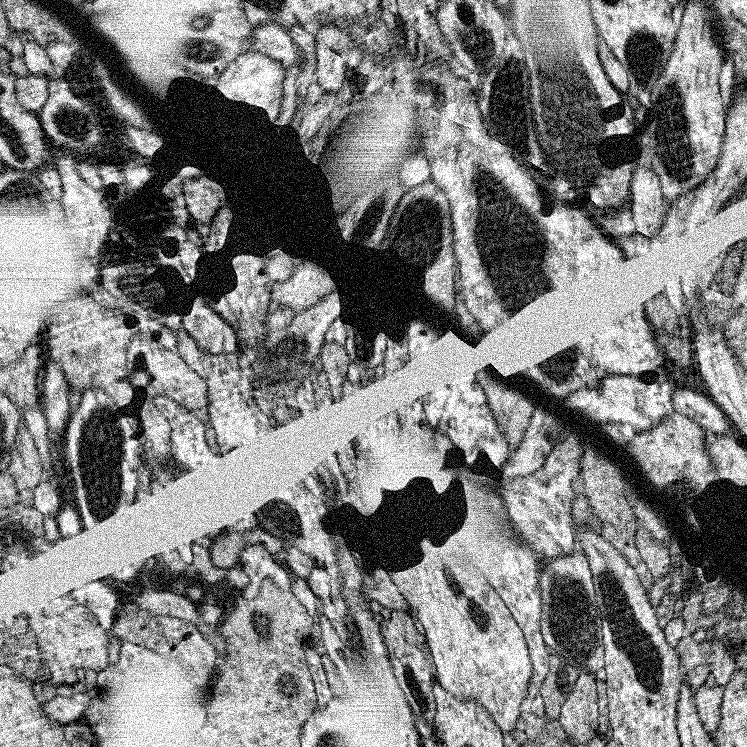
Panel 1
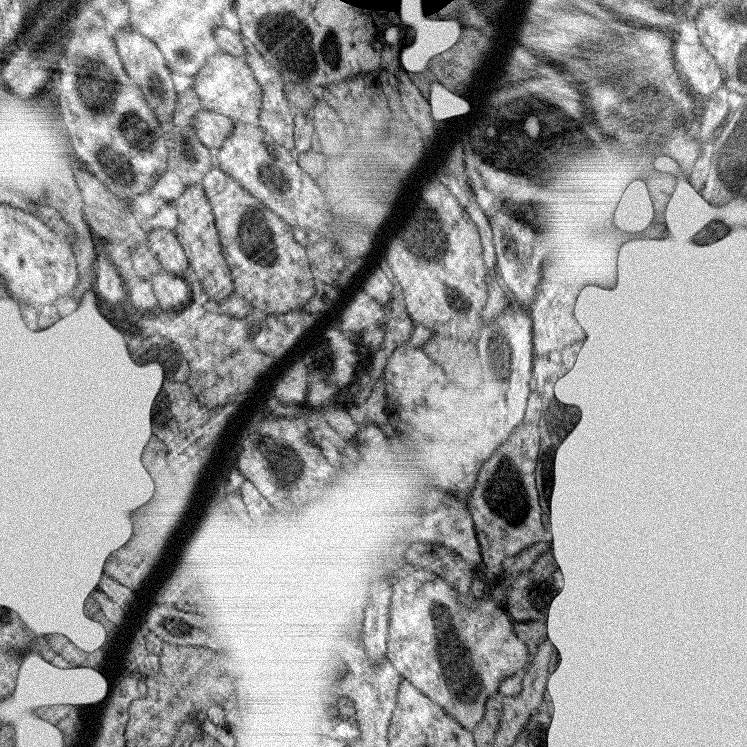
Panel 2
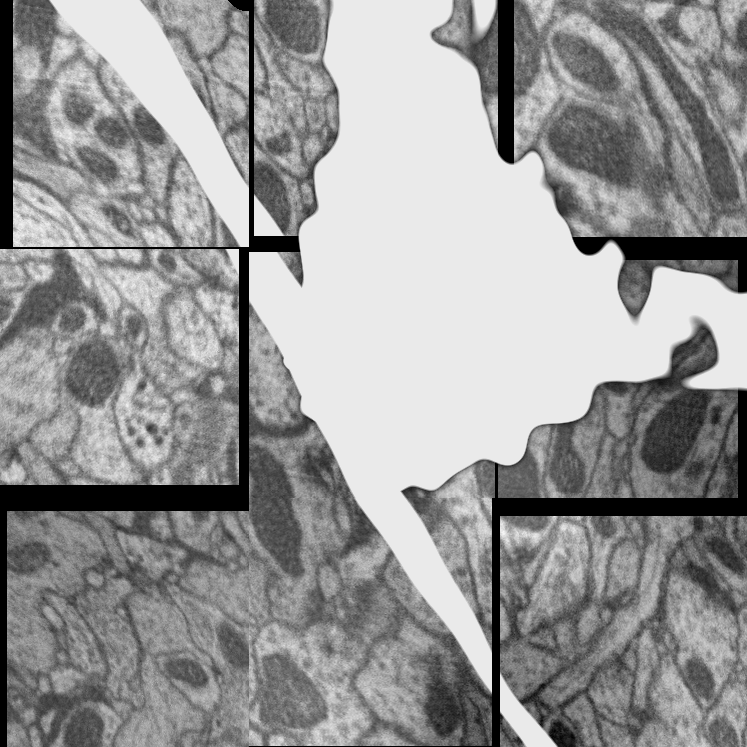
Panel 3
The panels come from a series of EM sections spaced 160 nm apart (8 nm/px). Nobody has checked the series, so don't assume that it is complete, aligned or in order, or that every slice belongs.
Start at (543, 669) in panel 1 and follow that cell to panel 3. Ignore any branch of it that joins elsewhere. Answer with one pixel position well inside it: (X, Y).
(509, 487)

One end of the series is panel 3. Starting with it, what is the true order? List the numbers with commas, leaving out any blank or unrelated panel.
3, 2, 1

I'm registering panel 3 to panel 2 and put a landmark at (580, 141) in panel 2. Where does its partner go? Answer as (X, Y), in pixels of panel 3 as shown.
(634, 129)

